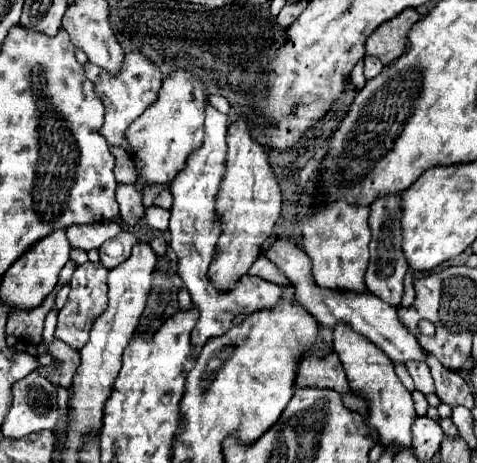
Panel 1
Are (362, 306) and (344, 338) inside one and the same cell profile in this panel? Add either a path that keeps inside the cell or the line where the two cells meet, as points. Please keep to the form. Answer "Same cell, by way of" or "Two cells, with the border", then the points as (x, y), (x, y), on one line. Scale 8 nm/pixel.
Two cells, with the border (333, 329), (339, 324), (350, 326), (351, 330), (368, 338), (394, 362)

